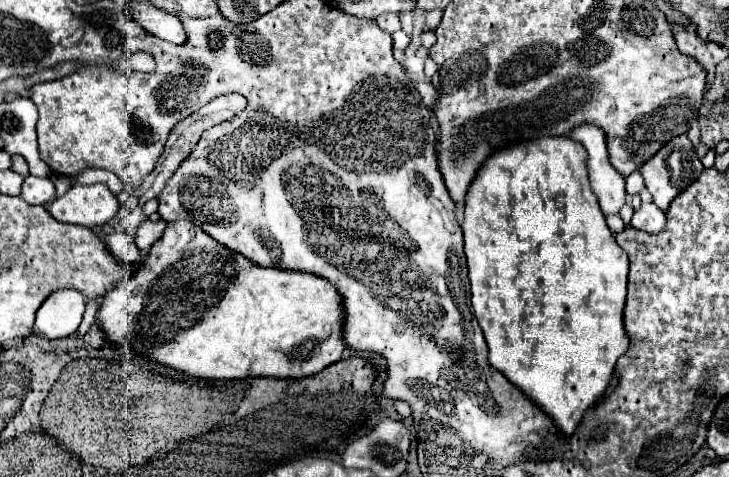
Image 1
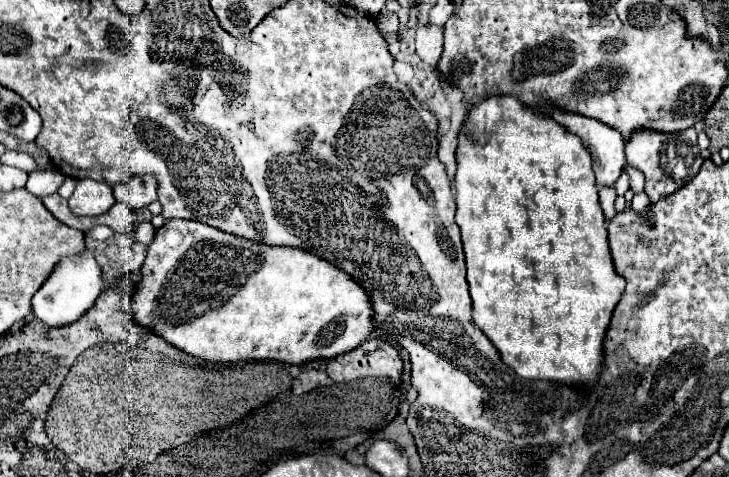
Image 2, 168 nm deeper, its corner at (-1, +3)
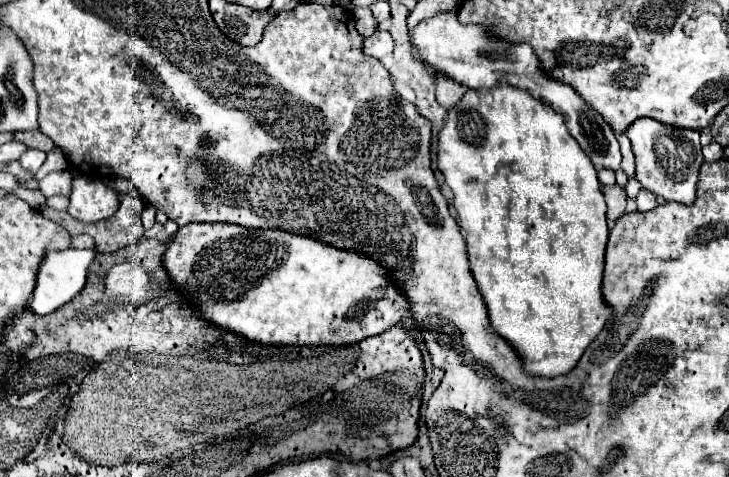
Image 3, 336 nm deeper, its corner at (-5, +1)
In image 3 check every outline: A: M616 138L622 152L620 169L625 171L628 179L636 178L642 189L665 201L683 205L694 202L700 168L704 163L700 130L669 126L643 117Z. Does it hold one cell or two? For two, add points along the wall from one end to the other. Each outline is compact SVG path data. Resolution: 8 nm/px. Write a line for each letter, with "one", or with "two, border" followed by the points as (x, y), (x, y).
A: two, border (624, 134), (630, 141), (636, 177)

